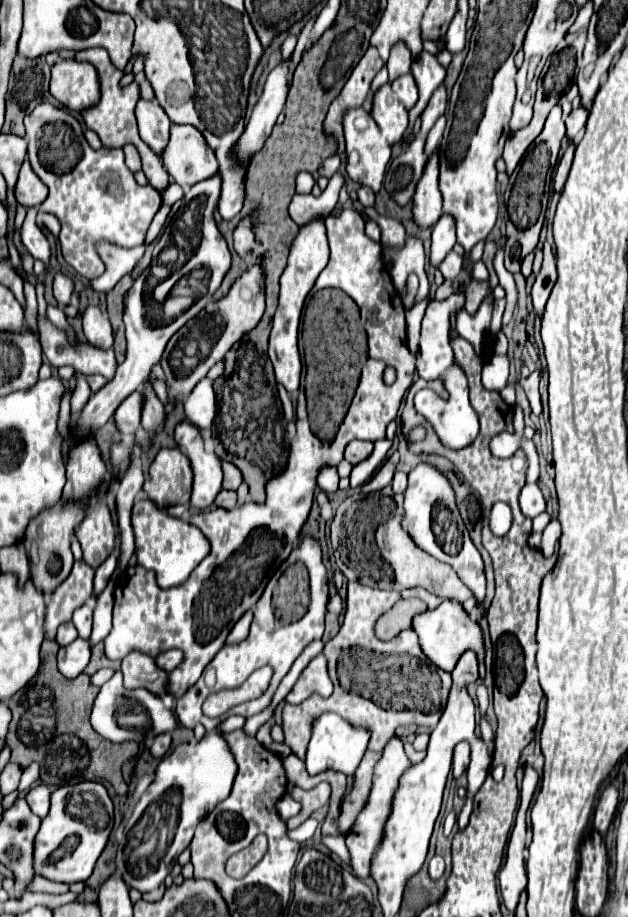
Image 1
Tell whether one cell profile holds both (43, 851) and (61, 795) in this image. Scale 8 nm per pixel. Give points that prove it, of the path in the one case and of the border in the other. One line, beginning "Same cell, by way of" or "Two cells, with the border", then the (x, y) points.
Same cell, by way of (50, 848), (48, 836)

